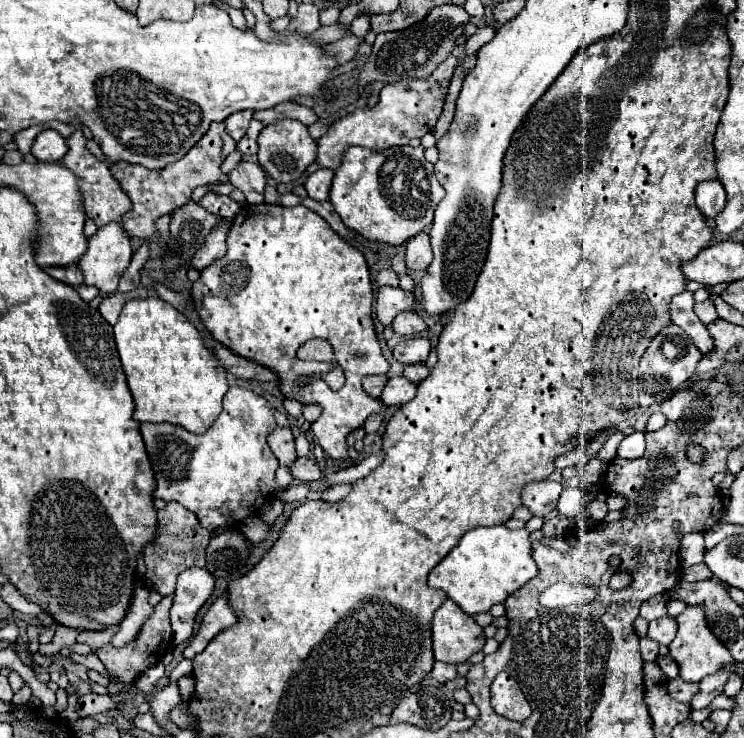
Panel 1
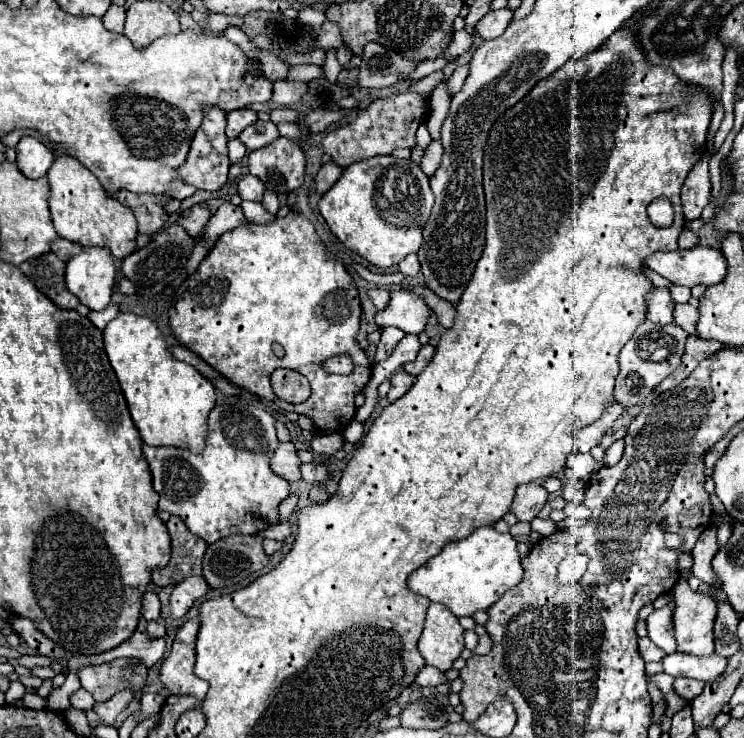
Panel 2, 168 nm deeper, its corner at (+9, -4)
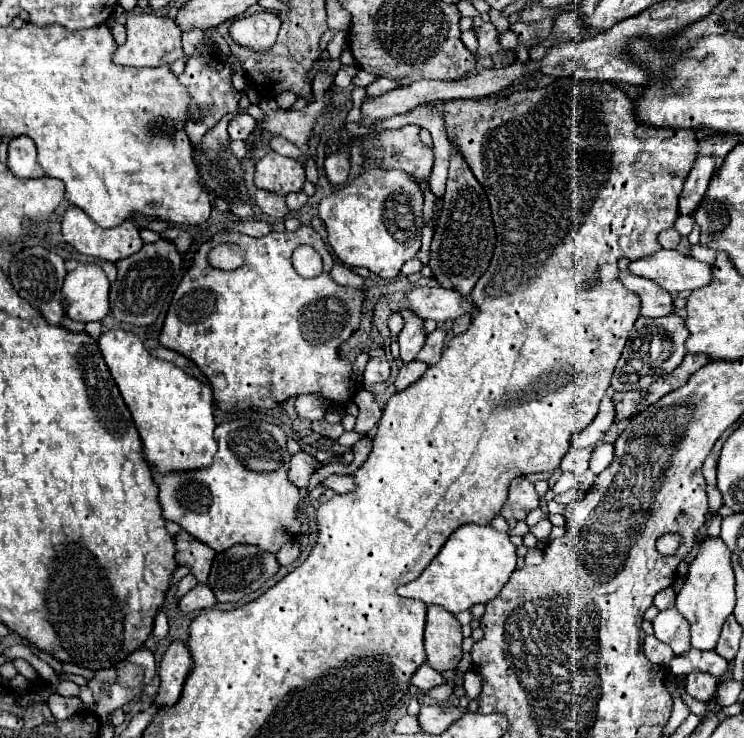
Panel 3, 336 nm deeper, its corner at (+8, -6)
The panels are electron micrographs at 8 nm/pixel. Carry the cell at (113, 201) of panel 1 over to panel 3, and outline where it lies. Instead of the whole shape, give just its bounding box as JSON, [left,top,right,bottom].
[62,206,142,262]

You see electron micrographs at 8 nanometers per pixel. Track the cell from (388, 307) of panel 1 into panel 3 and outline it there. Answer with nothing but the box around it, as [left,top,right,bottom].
[408,286,476,322]

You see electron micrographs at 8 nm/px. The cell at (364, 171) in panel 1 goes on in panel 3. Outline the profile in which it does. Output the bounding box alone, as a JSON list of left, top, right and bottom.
[318,170,422,280]

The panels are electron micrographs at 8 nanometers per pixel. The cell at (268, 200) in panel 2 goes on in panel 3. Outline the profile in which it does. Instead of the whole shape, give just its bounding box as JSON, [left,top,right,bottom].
[286,192,308,210]

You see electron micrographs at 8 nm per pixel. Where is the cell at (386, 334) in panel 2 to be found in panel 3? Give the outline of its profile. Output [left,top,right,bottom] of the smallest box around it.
[364,358,390,388]

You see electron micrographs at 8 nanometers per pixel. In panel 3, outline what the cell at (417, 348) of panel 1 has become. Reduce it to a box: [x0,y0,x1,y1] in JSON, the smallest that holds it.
[396,308,426,362]

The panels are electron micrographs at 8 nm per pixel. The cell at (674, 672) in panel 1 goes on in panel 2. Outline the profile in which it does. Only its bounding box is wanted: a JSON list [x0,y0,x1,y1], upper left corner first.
[661,652,727,682]

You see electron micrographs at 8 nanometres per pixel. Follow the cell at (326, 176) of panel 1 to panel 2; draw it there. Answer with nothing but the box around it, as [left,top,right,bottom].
[315,162,343,194]

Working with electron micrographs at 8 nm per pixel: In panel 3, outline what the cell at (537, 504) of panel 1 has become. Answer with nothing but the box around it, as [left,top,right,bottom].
[500,476,540,520]

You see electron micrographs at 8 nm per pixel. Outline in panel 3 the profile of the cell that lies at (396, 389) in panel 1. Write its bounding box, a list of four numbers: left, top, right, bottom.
[396,360,428,390]

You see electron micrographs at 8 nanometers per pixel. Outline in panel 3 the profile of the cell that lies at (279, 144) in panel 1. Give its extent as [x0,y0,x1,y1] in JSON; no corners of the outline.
[254,152,306,196]

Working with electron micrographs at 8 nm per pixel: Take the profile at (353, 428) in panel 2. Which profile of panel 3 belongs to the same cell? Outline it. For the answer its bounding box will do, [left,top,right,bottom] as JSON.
[354,388,382,434]

